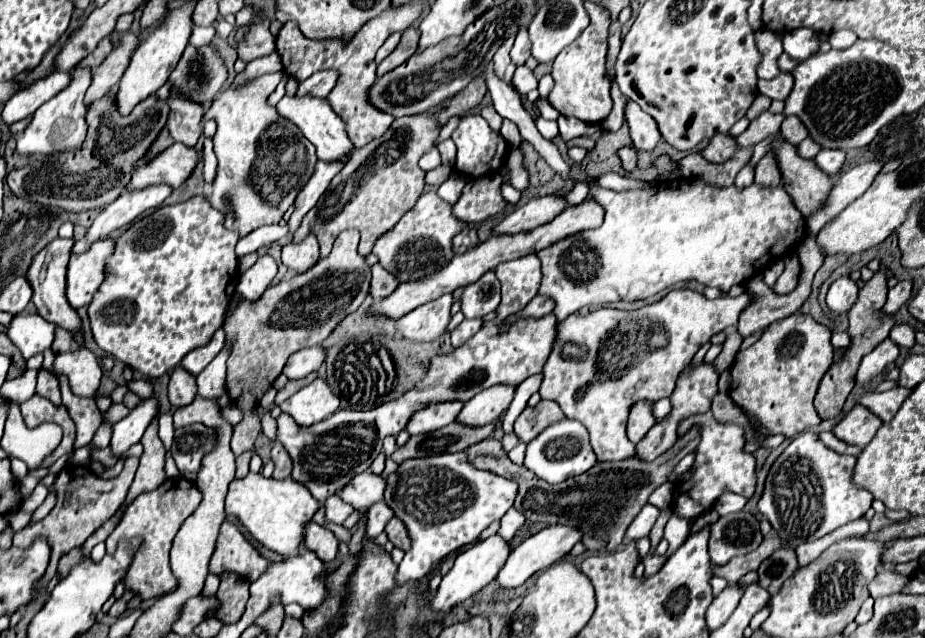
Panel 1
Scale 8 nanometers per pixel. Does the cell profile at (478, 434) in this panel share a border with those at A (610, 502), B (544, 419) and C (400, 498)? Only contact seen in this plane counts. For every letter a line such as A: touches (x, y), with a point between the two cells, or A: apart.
A: touches (478, 441)
B: apart
C: touches (431, 455)

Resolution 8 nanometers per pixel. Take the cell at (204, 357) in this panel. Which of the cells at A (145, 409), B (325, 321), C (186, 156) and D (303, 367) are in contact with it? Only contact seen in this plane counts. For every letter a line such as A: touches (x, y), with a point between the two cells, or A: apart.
A: apart
B: touches (224, 337)
C: apart
D: apart

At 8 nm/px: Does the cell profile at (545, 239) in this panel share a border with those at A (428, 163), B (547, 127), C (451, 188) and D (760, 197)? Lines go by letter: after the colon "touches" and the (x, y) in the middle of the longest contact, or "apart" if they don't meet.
A: apart
B: apart
C: apart
D: touches (580, 231)

